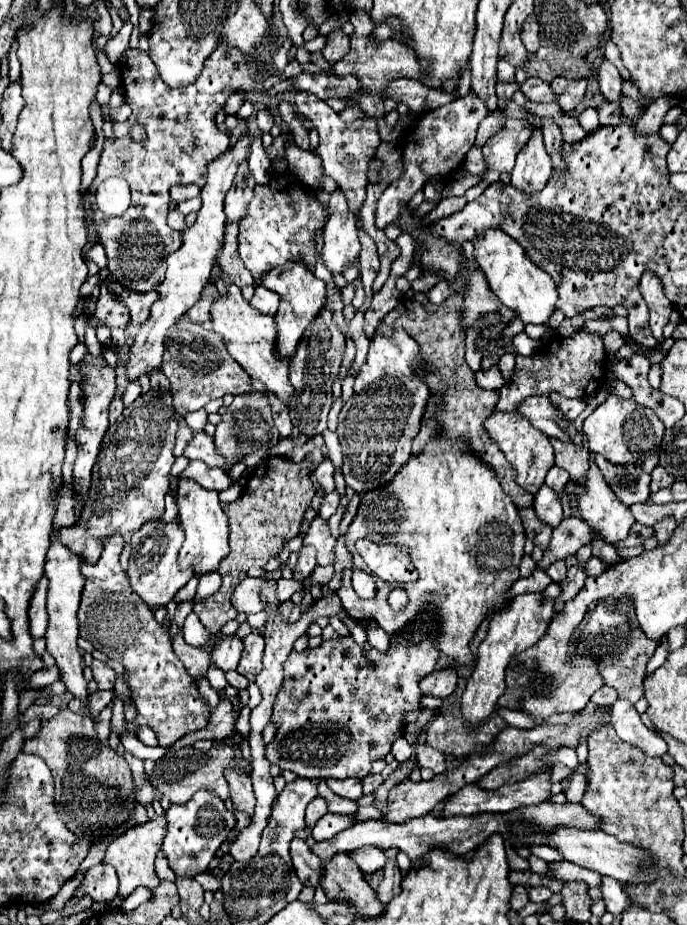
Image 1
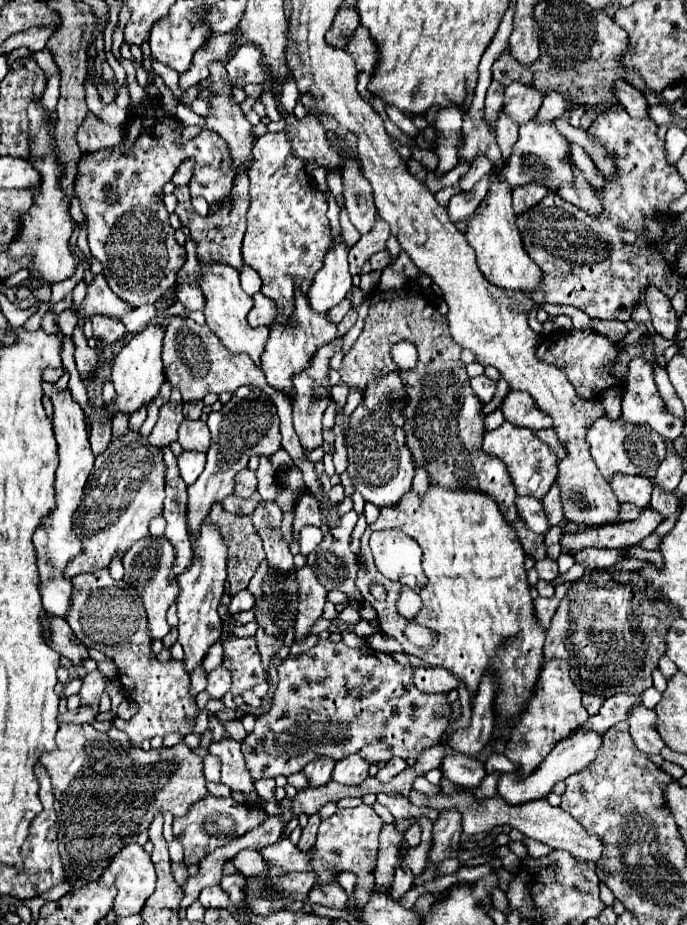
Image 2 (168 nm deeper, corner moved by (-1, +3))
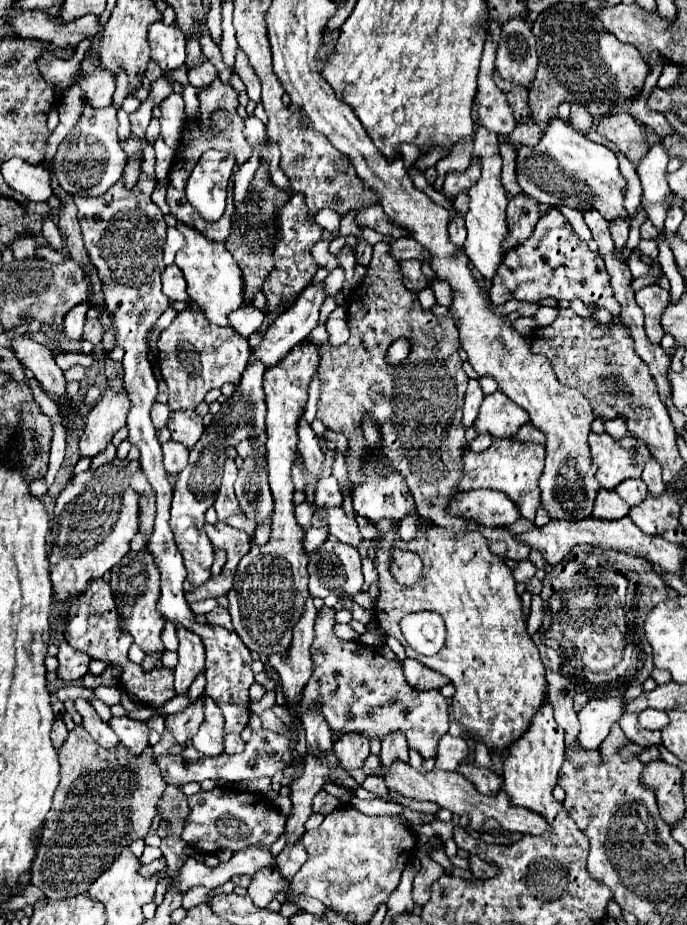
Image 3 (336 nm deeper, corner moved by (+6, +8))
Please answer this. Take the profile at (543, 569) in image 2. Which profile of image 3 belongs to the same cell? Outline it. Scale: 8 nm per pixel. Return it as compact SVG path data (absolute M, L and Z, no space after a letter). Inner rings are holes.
M525 559L525 561L519 561L519 565L513 569L513 575L515 575L515 581L529 581L533 575L535 575L535 571L537 571L537 567L529 561L529 559Z

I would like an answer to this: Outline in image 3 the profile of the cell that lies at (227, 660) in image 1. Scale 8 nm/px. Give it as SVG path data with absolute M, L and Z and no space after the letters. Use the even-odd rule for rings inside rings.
M199 695L199 699L195 703L191 703L185 711L175 713L175 715L167 715L165 725L167 725L167 729L173 731L177 743L183 745L185 741L193 739L193 735L197 733L197 729L201 727L201 721L205 717L203 707L205 707L205 699L203 699L203 695Z

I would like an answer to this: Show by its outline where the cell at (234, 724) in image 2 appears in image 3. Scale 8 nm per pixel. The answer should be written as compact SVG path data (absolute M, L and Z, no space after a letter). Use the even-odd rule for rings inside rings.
M229 733L227 737L225 737L225 751L227 753L239 753L239 751L243 751L243 745L245 745L245 741L241 739L241 735L239 733Z

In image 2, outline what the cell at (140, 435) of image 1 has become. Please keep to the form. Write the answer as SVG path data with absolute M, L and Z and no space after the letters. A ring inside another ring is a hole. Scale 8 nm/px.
M128 432L118 442L110 442L104 454L96 456L92 478L86 484L80 508L74 512L74 532L82 538L82 552L68 562L66 578L108 568L136 540L148 536L148 522L162 514L164 462L160 462L158 448L144 442L138 432Z

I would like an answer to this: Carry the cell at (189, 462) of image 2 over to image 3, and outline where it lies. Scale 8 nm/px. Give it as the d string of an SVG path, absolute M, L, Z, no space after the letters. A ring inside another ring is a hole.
M167 441L161 445L161 449L163 449L163 463L165 463L167 473L177 475L189 463L189 449L185 445L175 443L175 441Z

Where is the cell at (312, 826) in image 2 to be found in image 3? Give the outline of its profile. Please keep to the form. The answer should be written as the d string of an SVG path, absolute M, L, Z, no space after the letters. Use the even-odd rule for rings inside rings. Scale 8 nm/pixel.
M301 839L293 845L287 845L279 855L277 855L277 869L283 873L287 879L295 875L295 871L305 863L305 847L301 845Z

